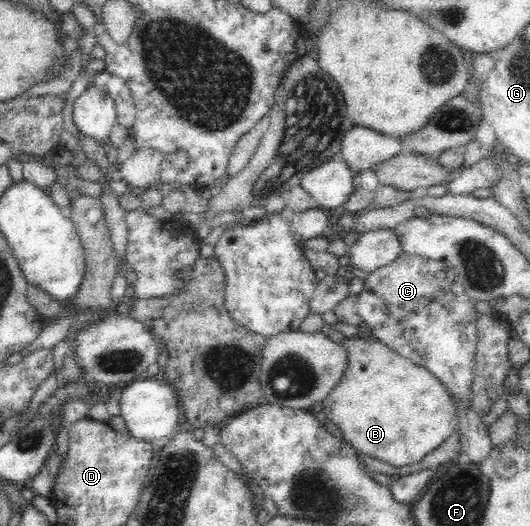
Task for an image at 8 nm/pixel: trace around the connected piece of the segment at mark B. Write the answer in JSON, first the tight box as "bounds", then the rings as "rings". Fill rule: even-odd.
{"bounds":[322,322,457,466],"rings":[[[364,322],[357,324],[357,327],[358,336],[340,339],[340,344],[346,349],[346,368],[338,384],[322,400],[322,412],[326,419],[332,420],[342,431],[340,438],[350,443],[360,454],[378,458],[392,466],[414,464],[457,431],[457,416],[452,398],[425,368],[418,368],[417,364],[372,338]]]}

